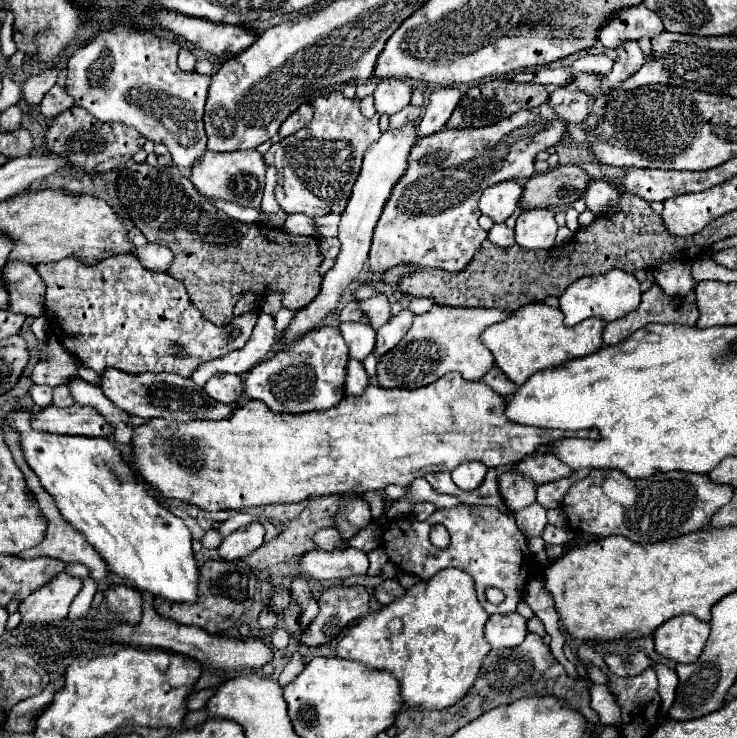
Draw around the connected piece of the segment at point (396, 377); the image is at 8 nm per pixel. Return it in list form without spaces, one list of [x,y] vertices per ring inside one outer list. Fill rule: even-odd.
[[[435,304],[427,314],[415,316],[401,342],[377,362],[377,384],[381,388],[421,388],[447,372],[459,372],[465,380],[479,380],[491,366],[493,356],[481,344],[481,332],[505,320],[509,314],[497,308],[445,308]]]

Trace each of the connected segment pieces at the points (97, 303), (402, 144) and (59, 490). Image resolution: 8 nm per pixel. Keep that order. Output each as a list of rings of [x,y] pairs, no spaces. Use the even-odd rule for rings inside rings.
[[[133,254],[125,256],[109,256],[105,260],[99,260],[97,264],[85,264],[77,256],[67,256],[65,260],[53,262],[53,264],[39,264],[37,266],[39,276],[47,284],[45,294],[45,316],[49,320],[49,326],[57,334],[59,342],[85,366],[93,368],[97,374],[105,370],[107,366],[129,372],[129,374],[141,374],[141,372],[175,372],[179,376],[189,378],[199,364],[225,356],[231,350],[243,348],[251,336],[251,330],[257,322],[257,316],[261,310],[251,310],[247,314],[241,314],[231,320],[229,326],[213,326],[203,314],[191,304],[185,286],[169,276],[167,272],[153,272],[139,264],[139,260]],[[233,328],[241,328],[241,338],[229,340]],[[181,344],[183,356],[175,356],[169,346]]]
[[[407,124],[405,128],[401,130],[387,130],[383,132],[383,136],[365,152],[365,158],[363,158],[363,166],[361,166],[361,172],[359,172],[359,178],[353,186],[353,192],[351,192],[351,198],[349,198],[349,204],[345,208],[345,212],[341,214],[341,222],[339,222],[339,242],[341,242],[341,250],[335,258],[335,264],[331,270],[327,270],[323,274],[323,282],[321,282],[321,290],[319,294],[315,296],[313,302],[309,302],[305,308],[297,310],[293,320],[289,322],[289,326],[281,332],[281,336],[277,338],[277,344],[279,348],[289,348],[293,346],[297,340],[301,340],[303,336],[307,336],[311,332],[311,328],[319,326],[327,316],[329,312],[333,312],[341,298],[345,296],[345,292],[351,290],[351,286],[359,280],[359,274],[367,262],[367,254],[369,254],[369,248],[371,248],[371,238],[373,238],[373,228],[377,224],[377,218],[389,198],[389,192],[391,188],[395,186],[395,182],[405,174],[405,166],[407,166],[407,156],[409,156],[409,150],[411,146],[415,144],[417,140],[417,130],[413,124]]]
[[[27,410],[9,412],[5,416],[9,424],[19,430],[25,460],[39,476],[41,486],[53,496],[61,516],[79,530],[85,540],[103,556],[109,570],[131,582],[139,592],[149,592],[153,598],[161,596],[167,602],[197,602],[199,588],[199,564],[191,548],[191,532],[181,518],[163,508],[153,496],[147,494],[145,484],[137,480],[131,468],[125,464],[121,450],[107,438],[87,436],[59,436],[49,432],[37,432],[31,428],[31,416]]]

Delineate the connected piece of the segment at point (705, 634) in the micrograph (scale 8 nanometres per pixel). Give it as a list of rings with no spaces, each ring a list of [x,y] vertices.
[[[691,614],[675,616],[655,630],[655,650],[673,662],[695,662],[709,638],[709,624]]]

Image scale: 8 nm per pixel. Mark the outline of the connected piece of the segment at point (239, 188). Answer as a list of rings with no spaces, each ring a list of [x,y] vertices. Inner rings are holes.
[[[207,150],[205,156],[193,164],[189,180],[209,200],[227,200],[241,206],[259,208],[265,186],[265,164],[257,150],[237,150],[227,154]]]

